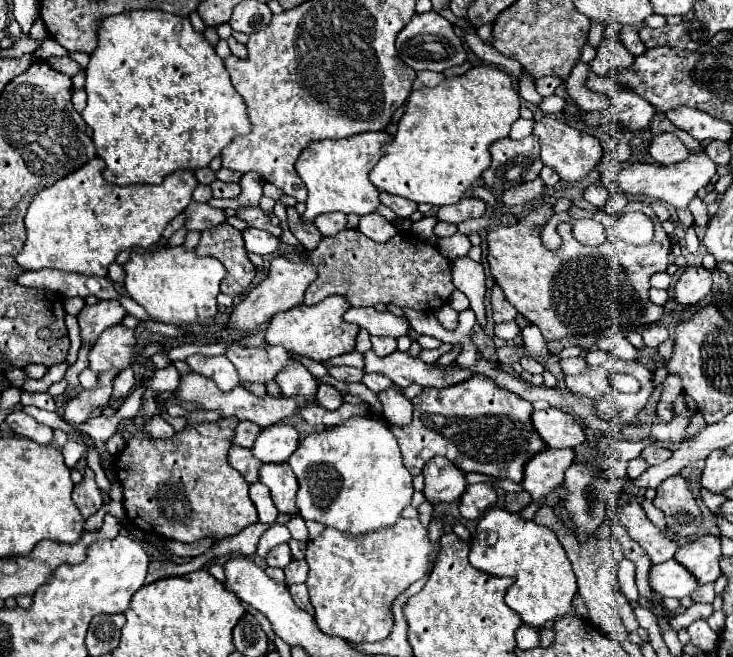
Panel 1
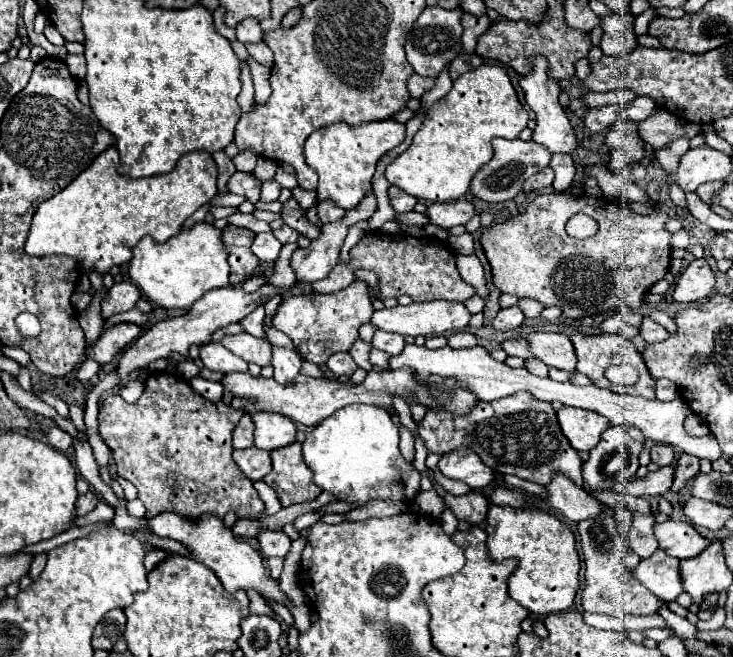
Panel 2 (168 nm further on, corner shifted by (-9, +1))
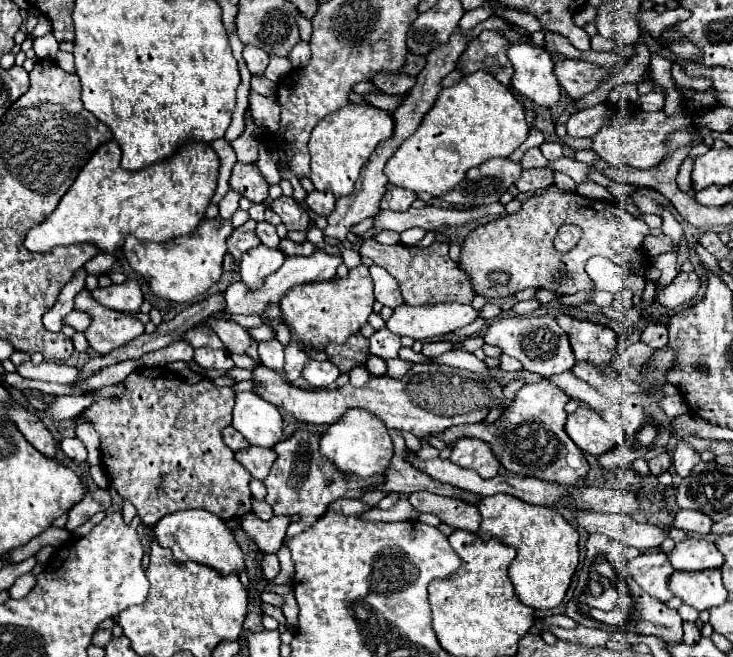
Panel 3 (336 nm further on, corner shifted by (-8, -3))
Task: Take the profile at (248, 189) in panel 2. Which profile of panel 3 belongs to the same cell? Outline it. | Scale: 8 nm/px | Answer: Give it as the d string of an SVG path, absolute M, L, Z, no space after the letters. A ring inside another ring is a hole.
M236 163L230 175L230 189L248 197L252 203L264 203L268 197L268 183L260 175L256 165Z

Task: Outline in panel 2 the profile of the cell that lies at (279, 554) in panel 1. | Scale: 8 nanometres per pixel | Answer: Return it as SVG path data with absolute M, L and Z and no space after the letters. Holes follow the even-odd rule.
M261 529L257 541L267 557L285 557L291 545L291 539L283 531L271 531L271 529Z

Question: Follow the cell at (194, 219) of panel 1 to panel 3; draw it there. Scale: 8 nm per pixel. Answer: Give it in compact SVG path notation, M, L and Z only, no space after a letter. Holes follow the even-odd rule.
M260 221L260 223L256 225L256 235L260 237L260 241L262 241L264 245L278 249L280 237L276 235L276 229L274 229L274 225L270 225L268 221Z

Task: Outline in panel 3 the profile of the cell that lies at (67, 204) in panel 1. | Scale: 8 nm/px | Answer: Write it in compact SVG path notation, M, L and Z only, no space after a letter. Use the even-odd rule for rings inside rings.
M108 141L102 145L100 151L96 151L90 157L88 165L84 165L84 169L76 177L74 185L66 191L54 213L26 233L24 247L32 253L48 253L54 247L88 243L102 253L118 257L124 245L124 237L128 235L136 237L138 241L154 241L154 243L166 243L174 237L188 235L206 215L206 207L210 205L210 199L216 191L218 167L220 167L218 155L212 151L210 145L192 143L188 147L184 145L184 149L180 149L180 153L176 153L172 159L156 163L148 169L124 171L120 167L120 147L116 145L116 141Z

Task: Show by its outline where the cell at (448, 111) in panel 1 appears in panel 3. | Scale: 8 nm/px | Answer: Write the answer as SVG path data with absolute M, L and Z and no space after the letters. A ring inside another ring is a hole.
M476 71L466 75L460 83L440 91L418 131L390 157L384 175L396 187L442 197L466 177L468 169L492 157L508 157L526 137L526 113L518 99L492 73Z

